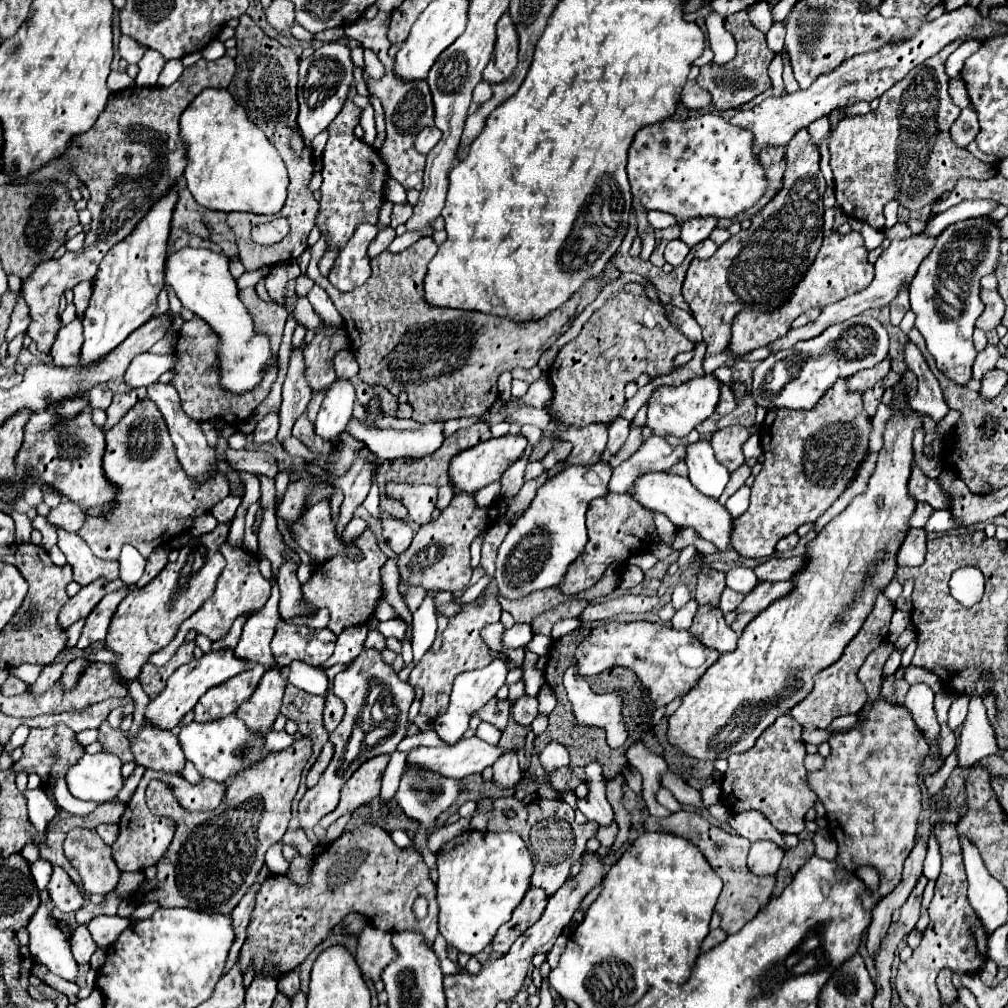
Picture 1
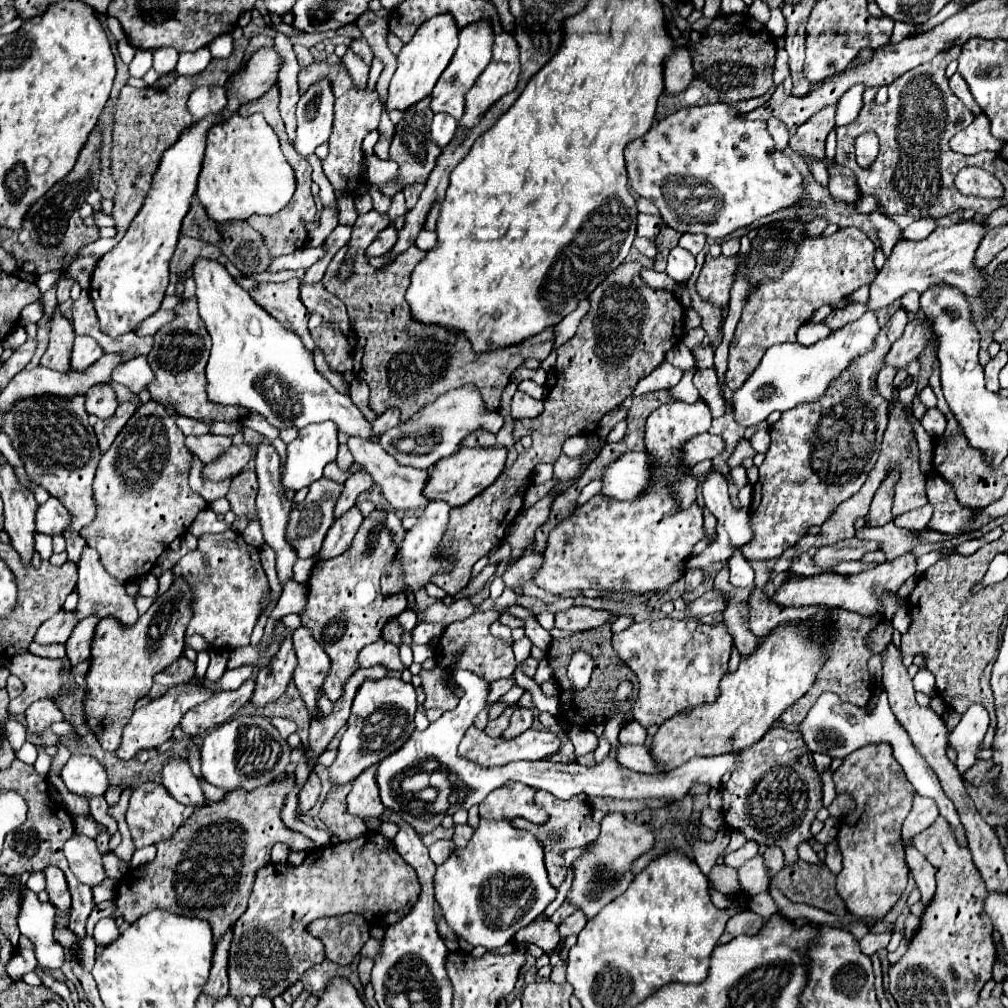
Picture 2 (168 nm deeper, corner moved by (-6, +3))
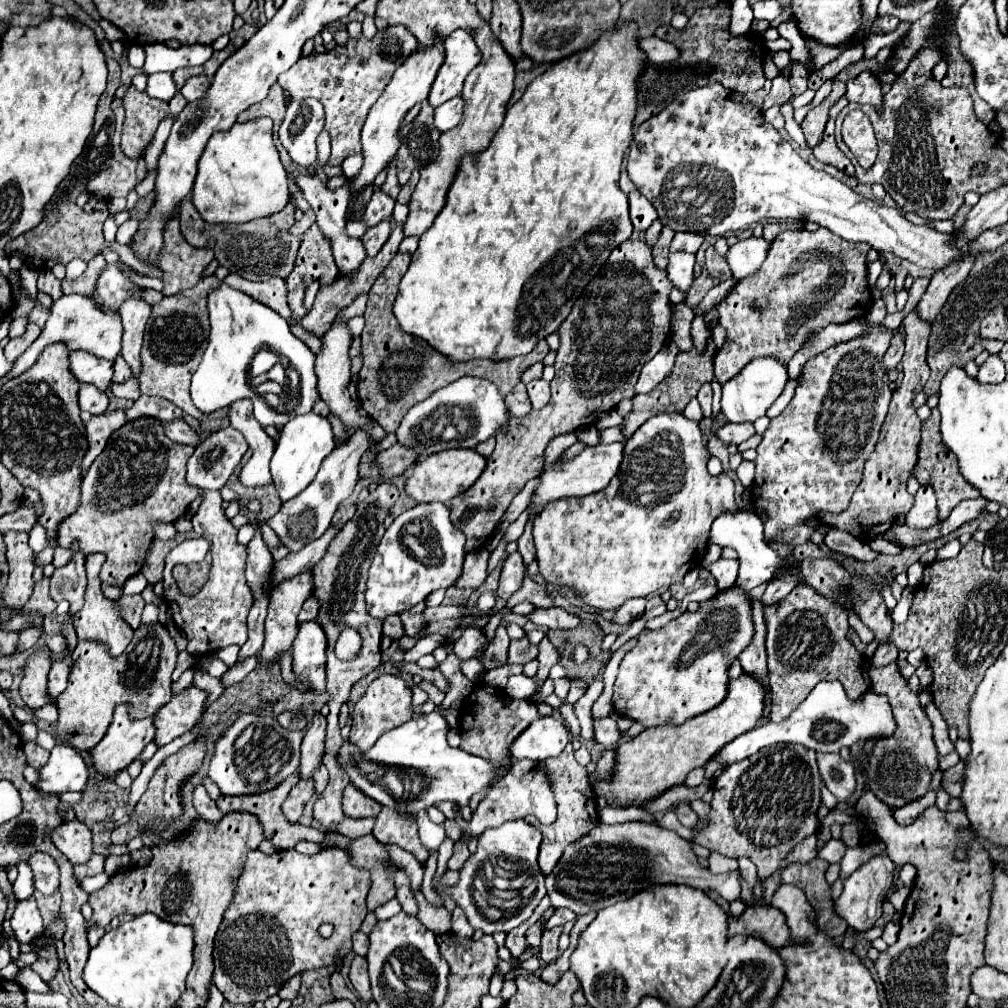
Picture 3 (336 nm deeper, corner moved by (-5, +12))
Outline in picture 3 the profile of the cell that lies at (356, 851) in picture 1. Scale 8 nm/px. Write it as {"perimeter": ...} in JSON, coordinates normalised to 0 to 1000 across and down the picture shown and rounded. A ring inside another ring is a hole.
{"perimeter":[[[293,841],[291,843],[277,843],[269,849],[253,843],[253,845],[247,845],[245,849],[245,855],[243,855],[243,863],[241,867],[237,869],[237,881],[235,881],[235,887],[233,887],[233,893],[229,895],[229,899],[225,901],[223,909],[221,909],[221,917],[217,921],[217,929],[213,929],[213,944],[211,944],[211,950],[213,950],[213,964],[211,964],[211,974],[215,976],[215,980],[221,984],[221,988],[229,994],[229,996],[249,996],[253,992],[265,992],[269,990],[271,986],[277,984],[277,980],[287,972],[291,970],[293,966],[297,964],[303,964],[303,962],[311,962],[311,960],[318,960],[318,958],[326,958],[330,956],[332,948],[338,946],[346,946],[348,944],[348,929],[350,925],[356,923],[358,915],[362,913],[364,909],[364,885],[368,881],[368,865],[362,863],[362,861],[354,861],[348,857],[348,851],[342,843],[338,841],[320,841],[316,843],[314,847],[307,849],[307,847],[299,847],[295,845]],[[318,917],[330,917],[330,927],[326,931],[320,931],[316,927],[316,919]]]}

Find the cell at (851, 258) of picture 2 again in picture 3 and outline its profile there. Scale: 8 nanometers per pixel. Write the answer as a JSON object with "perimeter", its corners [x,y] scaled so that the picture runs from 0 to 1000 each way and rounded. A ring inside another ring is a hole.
{"perimeter":[[[813,226],[811,230],[791,228],[791,230],[777,230],[773,232],[763,246],[763,252],[757,264],[747,272],[737,276],[729,286],[723,290],[715,302],[709,304],[713,312],[715,323],[721,327],[721,336],[717,347],[709,353],[709,375],[719,381],[735,365],[751,353],[773,353],[777,361],[781,361],[787,351],[795,345],[801,333],[824,319],[836,321],[848,315],[856,315],[864,306],[864,288],[860,282],[860,250],[864,248],[862,242],[848,242],[828,234],[820,226]]]}

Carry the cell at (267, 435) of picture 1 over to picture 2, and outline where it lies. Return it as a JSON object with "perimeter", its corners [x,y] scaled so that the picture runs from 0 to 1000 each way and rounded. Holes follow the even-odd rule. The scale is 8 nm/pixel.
{"perimeter":[[[230,441],[220,451],[216,451],[212,457],[202,461],[200,473],[206,477],[232,475],[244,463],[248,455],[250,455],[250,445],[246,441]]]}

